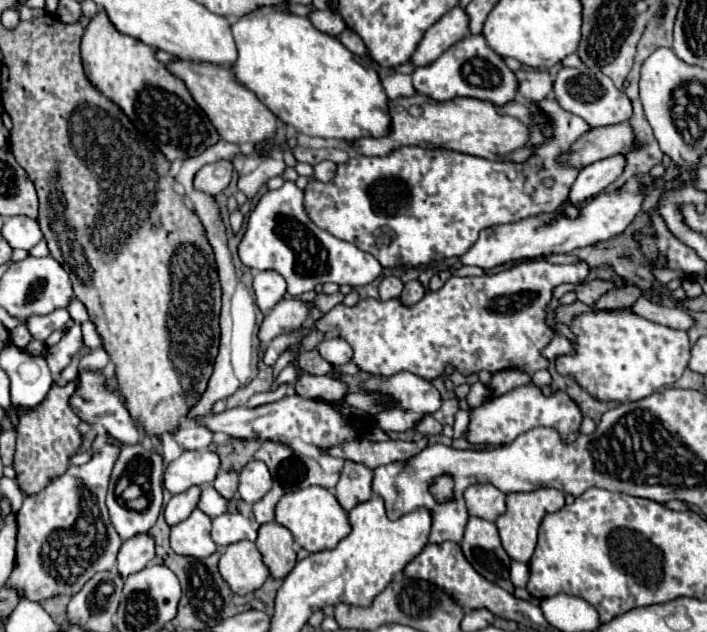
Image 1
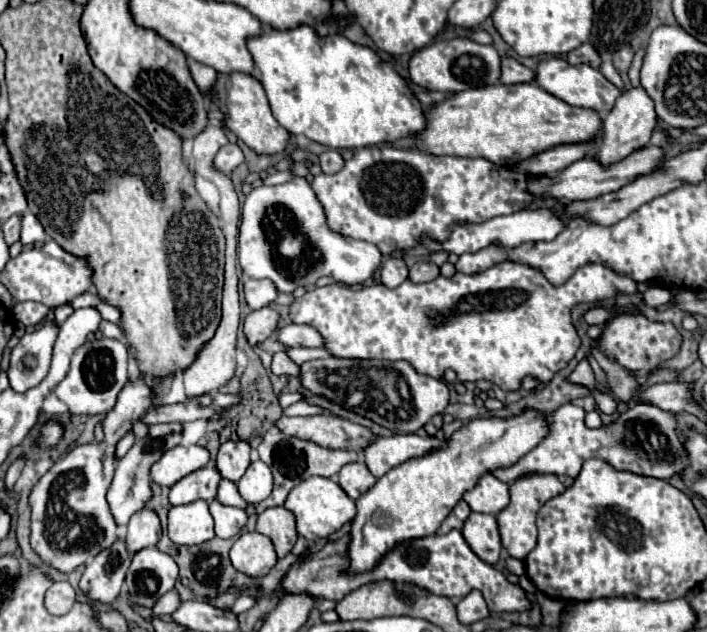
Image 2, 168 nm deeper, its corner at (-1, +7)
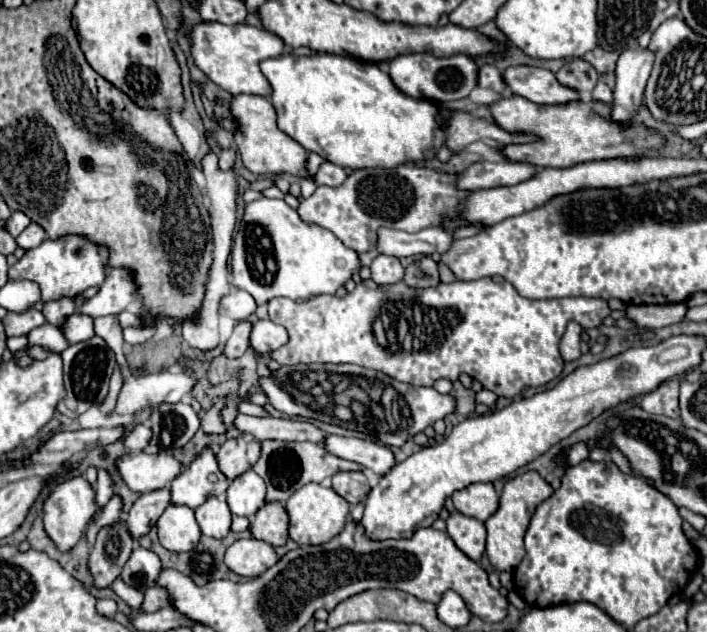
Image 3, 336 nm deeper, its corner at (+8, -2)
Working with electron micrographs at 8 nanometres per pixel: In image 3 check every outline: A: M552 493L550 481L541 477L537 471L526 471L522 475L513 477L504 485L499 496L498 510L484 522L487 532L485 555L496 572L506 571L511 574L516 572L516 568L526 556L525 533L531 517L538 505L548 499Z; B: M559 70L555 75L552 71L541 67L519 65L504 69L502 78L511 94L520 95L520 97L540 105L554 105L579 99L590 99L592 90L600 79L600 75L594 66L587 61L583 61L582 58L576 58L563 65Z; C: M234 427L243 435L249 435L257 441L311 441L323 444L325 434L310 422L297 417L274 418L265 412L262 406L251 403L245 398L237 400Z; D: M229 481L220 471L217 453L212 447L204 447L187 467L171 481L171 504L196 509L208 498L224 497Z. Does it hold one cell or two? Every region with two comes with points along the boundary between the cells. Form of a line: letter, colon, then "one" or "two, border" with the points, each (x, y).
A: one
B: two, border (556, 75), (555, 78), (558, 81), (575, 90), (580, 98)
C: two, border (239, 413), (254, 415), (268, 416)
D: one

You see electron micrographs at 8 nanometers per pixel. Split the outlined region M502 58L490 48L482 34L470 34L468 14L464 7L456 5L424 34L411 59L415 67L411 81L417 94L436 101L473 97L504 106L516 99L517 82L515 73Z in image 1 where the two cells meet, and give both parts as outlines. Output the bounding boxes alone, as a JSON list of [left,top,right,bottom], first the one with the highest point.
[[411,5,470,67],[411,34,517,106]]

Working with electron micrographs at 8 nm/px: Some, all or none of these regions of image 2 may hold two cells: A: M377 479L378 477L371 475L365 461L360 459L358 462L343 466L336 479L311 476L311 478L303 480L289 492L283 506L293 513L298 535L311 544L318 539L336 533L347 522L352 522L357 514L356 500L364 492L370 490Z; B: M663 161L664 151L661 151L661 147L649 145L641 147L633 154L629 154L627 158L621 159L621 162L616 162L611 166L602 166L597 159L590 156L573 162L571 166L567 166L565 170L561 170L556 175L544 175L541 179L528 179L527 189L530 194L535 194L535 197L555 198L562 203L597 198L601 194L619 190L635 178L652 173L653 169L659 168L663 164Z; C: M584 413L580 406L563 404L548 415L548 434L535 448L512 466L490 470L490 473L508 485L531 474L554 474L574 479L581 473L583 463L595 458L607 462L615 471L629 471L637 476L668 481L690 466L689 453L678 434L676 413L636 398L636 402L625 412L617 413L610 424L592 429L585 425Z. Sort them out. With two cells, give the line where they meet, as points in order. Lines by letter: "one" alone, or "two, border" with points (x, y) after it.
A: two, border (336, 478), (338, 485), (355, 501)
B: one
C: one

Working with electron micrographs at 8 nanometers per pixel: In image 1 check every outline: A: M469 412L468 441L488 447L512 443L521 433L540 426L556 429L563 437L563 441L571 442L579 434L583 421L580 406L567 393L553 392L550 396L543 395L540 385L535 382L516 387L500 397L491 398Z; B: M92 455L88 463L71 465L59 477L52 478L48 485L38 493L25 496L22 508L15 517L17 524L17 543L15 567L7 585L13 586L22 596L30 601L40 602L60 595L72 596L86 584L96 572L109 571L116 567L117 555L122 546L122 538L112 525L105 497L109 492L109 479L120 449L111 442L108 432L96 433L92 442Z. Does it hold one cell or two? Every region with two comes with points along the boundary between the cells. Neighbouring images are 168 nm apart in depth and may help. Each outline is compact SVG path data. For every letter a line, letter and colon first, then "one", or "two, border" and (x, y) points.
A: one
B: one

